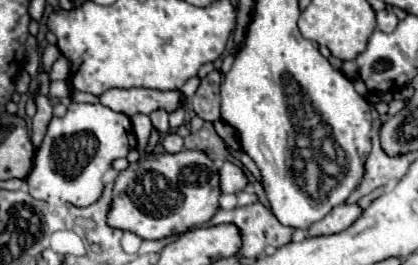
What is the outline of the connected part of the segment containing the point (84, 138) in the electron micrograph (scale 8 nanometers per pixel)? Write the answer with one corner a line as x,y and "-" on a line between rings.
71,102
65,116
53,116
41,146
35,152
33,168
27,176
29,194
43,202
73,204
87,208
103,194
103,174
113,162
125,158
137,140
131,120
125,114
113,112
101,104

